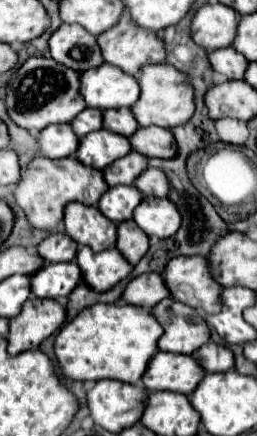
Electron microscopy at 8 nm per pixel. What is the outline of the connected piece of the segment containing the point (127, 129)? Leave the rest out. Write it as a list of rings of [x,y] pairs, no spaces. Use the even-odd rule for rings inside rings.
[[[116,108],[116,110],[106,110],[102,114],[102,122],[104,128],[110,132],[118,132],[122,136],[130,136],[134,134],[134,130],[138,128],[138,122],[134,122],[134,116],[130,112],[130,108]]]

